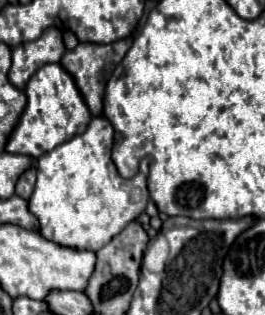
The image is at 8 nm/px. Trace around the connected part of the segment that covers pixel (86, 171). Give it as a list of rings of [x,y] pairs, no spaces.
[[[95,117],[95,119],[89,123],[89,129],[87,129],[85,133],[73,137],[71,141],[61,143],[59,147],[55,147],[53,151],[49,151],[49,153],[45,153],[45,155],[41,155],[41,157],[37,159],[37,185],[35,185],[35,191],[33,191],[31,199],[29,199],[29,211],[39,219],[39,233],[41,233],[45,239],[49,239],[49,241],[53,241],[53,243],[57,243],[57,245],[61,245],[61,247],[71,247],[71,249],[77,249],[77,251],[93,251],[93,253],[95,253],[95,251],[99,251],[101,247],[105,247],[115,235],[119,235],[131,221],[135,221],[135,219],[145,211],[147,201],[149,201],[147,189],[145,189],[145,193],[141,195],[139,201],[133,201],[133,189],[137,187],[137,183],[135,183],[135,179],[123,179],[123,177],[117,173],[117,167],[115,167],[115,163],[113,163],[113,159],[111,159],[111,145],[113,145],[113,127],[111,127],[111,123],[109,123],[105,117]]]

